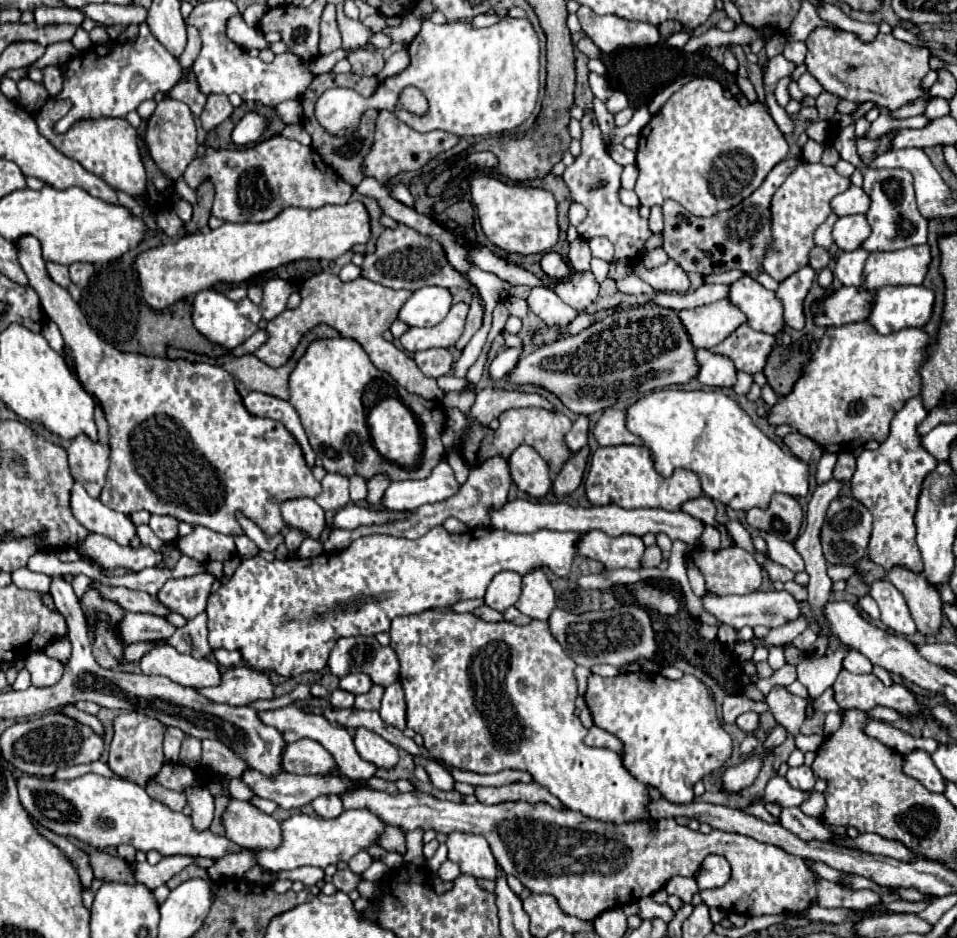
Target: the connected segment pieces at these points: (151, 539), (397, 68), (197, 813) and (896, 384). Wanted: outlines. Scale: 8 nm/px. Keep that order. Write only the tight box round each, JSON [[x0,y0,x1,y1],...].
[[136,525,164,551],[378,49,410,81],[186,785,214,831],[766,321,932,453]]

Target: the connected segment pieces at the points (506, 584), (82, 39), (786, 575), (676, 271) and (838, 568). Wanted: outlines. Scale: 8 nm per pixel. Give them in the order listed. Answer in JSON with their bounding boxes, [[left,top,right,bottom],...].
[[484,571,522,611],[70,27,92,51],[756,555,794,583],[632,259,690,293],[828,565,856,581]]

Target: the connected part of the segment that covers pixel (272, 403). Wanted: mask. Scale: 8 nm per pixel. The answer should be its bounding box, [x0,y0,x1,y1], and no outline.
[244,391,316,467]

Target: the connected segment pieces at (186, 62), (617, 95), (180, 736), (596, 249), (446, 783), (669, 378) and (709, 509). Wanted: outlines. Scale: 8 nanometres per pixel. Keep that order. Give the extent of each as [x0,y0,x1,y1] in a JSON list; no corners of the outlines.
[[180,27,202,67],[606,91,628,115],[164,727,184,763],[590,237,614,261],[414,757,454,791],[508,303,698,415],[680,495,716,525]]

